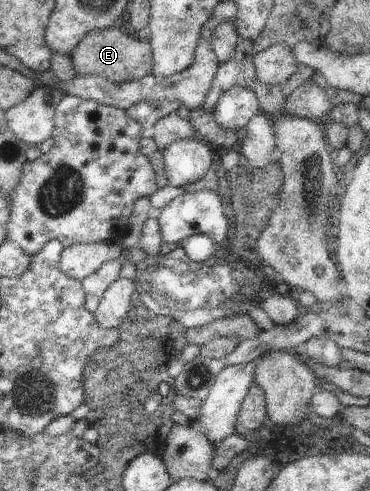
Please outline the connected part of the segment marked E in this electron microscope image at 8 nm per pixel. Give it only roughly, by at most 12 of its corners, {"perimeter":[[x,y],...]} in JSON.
{"perimeter":[[119,24],[90,31],[69,56],[77,76],[116,84],[151,74],[151,44]]}

